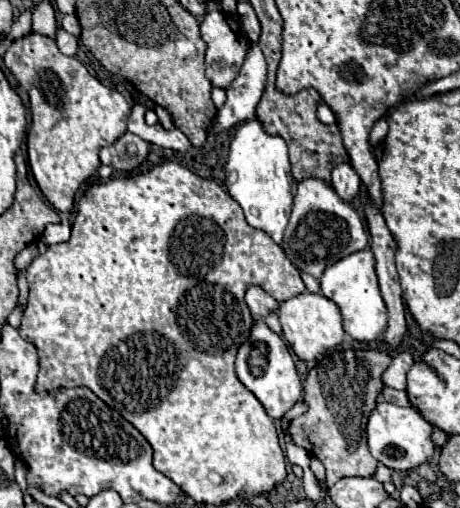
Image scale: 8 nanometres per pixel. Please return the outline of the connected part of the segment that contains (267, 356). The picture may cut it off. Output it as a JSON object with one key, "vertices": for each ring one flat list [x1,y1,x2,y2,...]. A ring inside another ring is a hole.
{"vertices":[[256,321,248,341,240,345,236,357,236,375,258,397,272,419,282,419,302,397,302,383,296,373,294,359,286,343,276,333,272,333,264,321]]}

